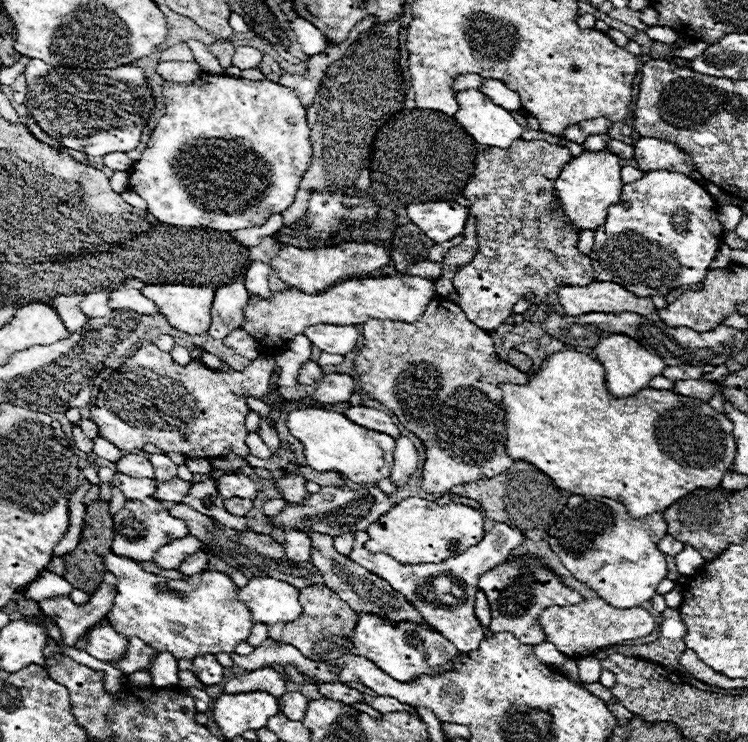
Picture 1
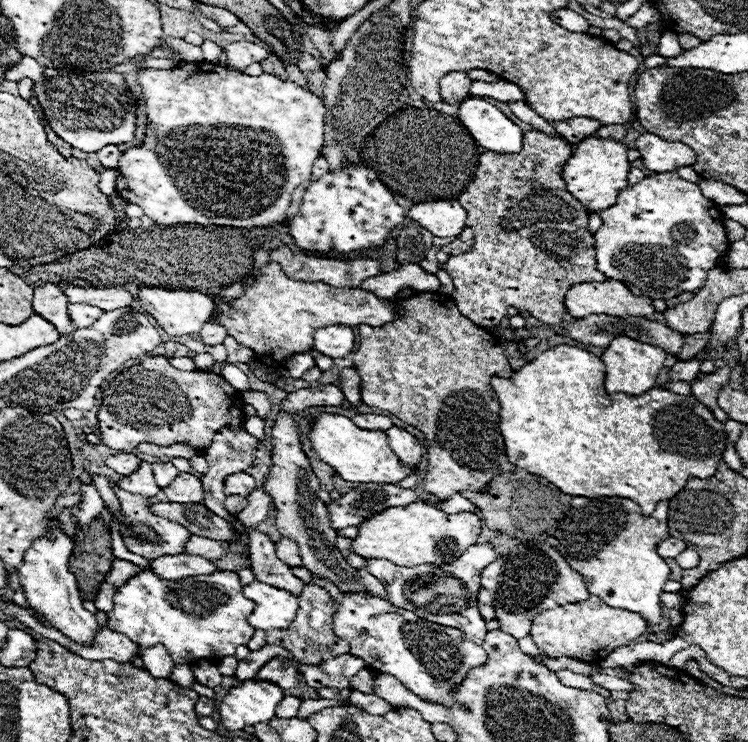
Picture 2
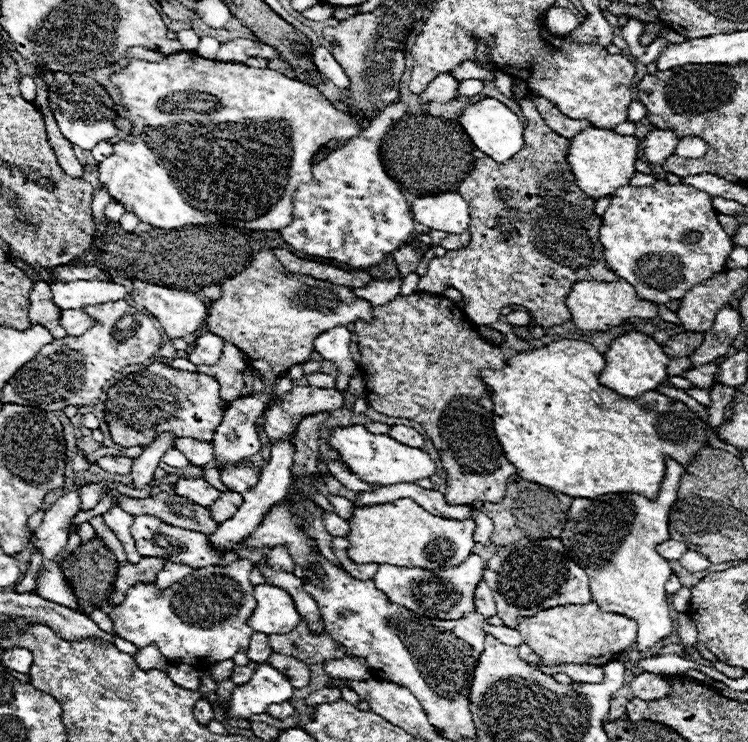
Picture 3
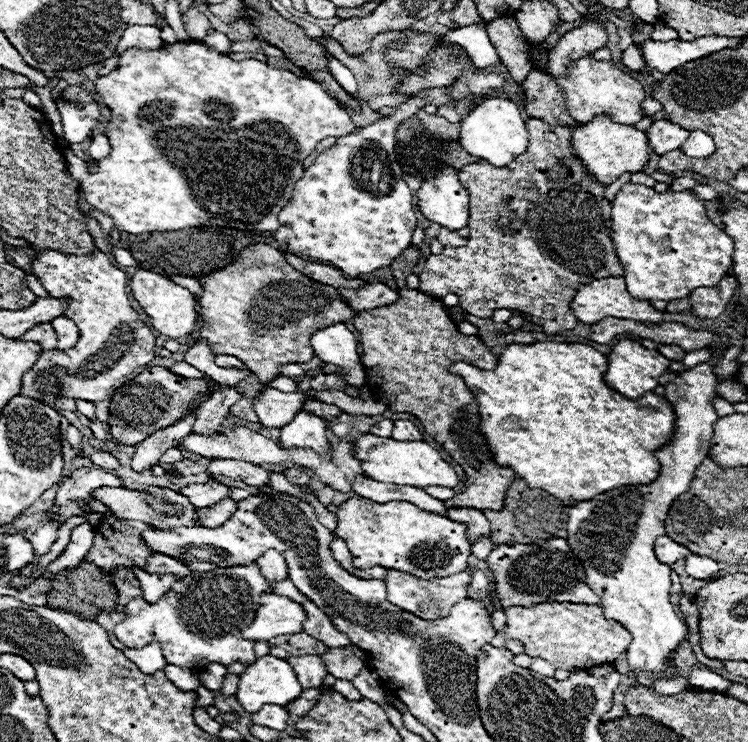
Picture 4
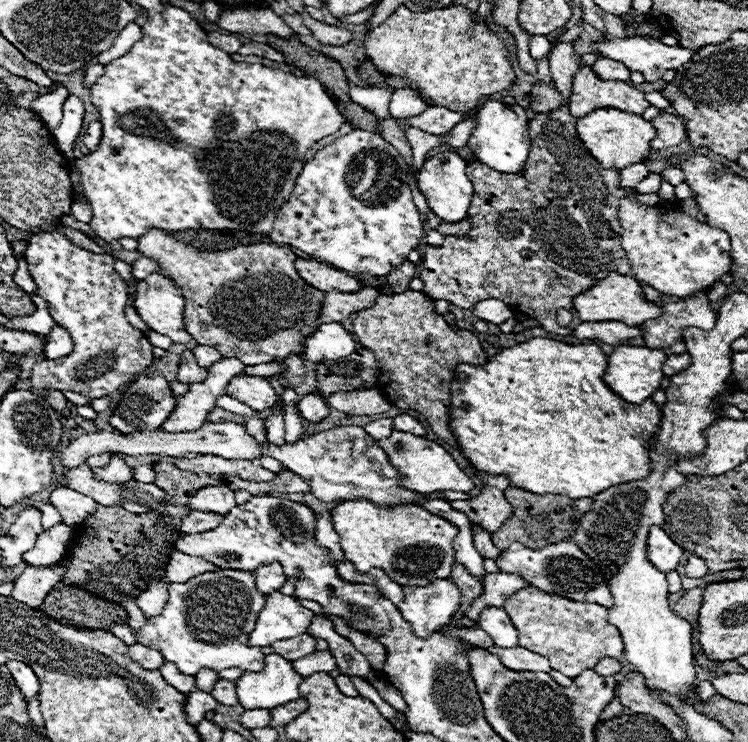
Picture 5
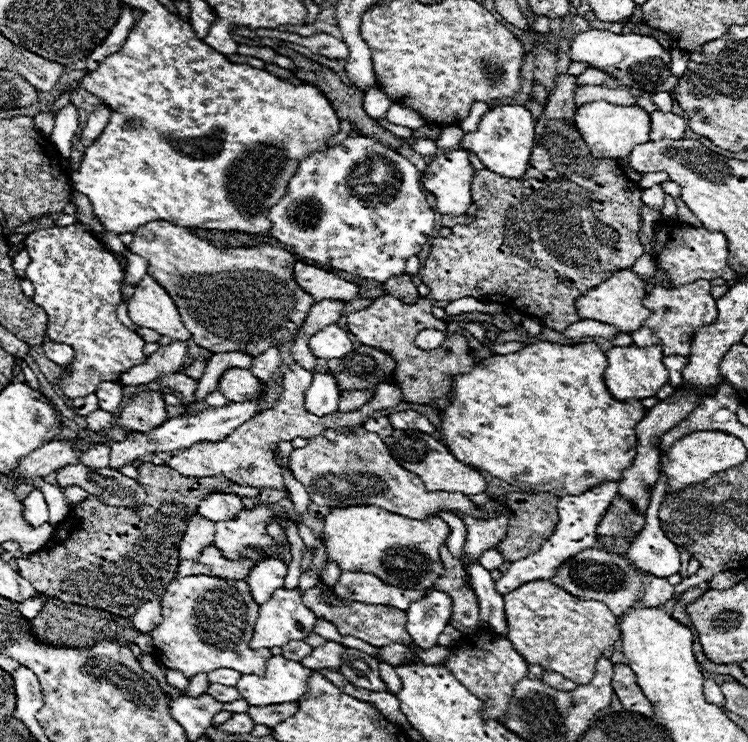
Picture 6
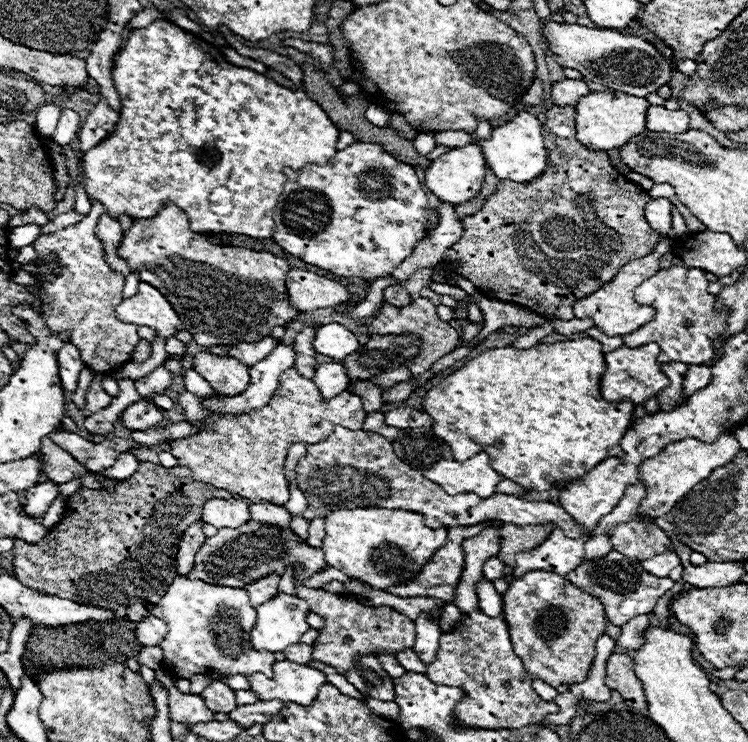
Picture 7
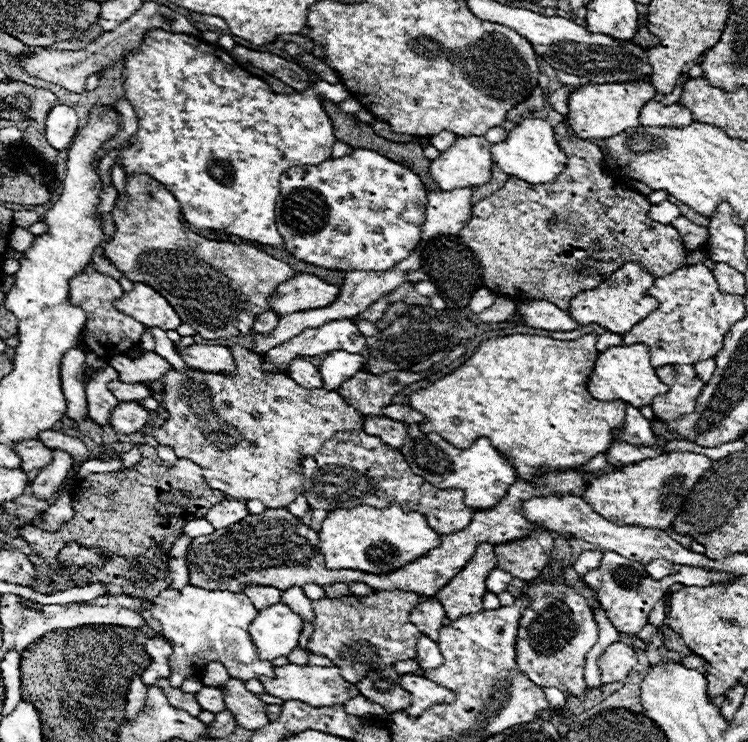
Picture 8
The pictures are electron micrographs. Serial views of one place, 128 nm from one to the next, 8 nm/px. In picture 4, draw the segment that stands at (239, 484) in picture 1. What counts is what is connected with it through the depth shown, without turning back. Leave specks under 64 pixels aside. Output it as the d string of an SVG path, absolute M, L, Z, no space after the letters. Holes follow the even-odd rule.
M210 460L208 474L222 474L232 480L242 480L250 486L268 484L268 472L262 466L248 464L248 462L234 462L234 460Z

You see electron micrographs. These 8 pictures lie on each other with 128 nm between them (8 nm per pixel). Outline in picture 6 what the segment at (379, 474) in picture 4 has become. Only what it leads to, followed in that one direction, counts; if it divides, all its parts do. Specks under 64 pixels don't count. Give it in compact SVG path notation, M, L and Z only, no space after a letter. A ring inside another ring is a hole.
M394 430L394 434L390 438L386 438L384 442L388 444L392 456L396 458L396 462L400 466L404 466L406 470L416 472L418 476L422 476L428 492L444 490L444 492L462 492L462 494L474 496L474 494L480 494L480 492L486 490L486 478L478 470L474 470L472 466L468 466L464 462L458 462L448 452L448 448L430 434L424 434L424 432L418 432L418 430L406 430L406 432L404 430Z

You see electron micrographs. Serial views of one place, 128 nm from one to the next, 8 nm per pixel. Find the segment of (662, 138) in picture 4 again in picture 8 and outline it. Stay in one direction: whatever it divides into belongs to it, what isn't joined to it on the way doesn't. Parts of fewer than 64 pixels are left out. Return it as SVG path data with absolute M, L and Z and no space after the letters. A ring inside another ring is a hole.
M648 100L640 110L640 124L642 126L674 126L682 128L686 124L692 124L690 110L680 104L664 106L662 102Z

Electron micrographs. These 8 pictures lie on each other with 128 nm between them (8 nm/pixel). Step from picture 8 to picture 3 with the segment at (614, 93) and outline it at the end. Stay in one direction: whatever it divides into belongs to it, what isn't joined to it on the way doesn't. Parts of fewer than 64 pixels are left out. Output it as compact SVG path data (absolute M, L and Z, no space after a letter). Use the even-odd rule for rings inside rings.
M586 128L570 140L568 164L576 176L576 184L582 192L588 192L594 200L602 196L612 196L616 188L626 186L636 172L636 160L640 156L640 140L636 136L622 136L614 130L604 128Z

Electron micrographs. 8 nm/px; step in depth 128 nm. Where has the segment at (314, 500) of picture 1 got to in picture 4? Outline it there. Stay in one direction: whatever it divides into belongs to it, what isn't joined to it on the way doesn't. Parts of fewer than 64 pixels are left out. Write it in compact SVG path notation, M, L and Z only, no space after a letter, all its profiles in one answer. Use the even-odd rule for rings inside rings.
M450 508L448 518L456 522L464 522L468 526L468 542L474 544L478 538L490 536L490 524L482 512L476 512L474 508Z

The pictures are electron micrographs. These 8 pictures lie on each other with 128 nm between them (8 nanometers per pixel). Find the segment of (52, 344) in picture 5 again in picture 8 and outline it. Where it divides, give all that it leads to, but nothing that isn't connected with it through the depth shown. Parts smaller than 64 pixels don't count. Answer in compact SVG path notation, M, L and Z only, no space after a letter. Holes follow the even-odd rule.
M76 346L64 354L62 368L60 368L60 378L62 378L62 392L66 398L66 416L72 418L74 422L84 422L86 420L86 390L84 390L84 374L82 374L82 364L86 360L86 354Z

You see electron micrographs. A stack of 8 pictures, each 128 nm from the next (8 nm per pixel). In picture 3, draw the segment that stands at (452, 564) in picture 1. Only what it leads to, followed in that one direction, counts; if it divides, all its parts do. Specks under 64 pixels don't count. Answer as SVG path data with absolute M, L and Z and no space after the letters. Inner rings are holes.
M472 554L464 564L442 572L380 564L374 580L376 586L388 594L390 602L396 602L426 618L452 620L452 618L460 618L464 612L474 610L474 590L476 584L482 580L482 572L484 572L484 560L478 554ZM488 626L486 630L488 630L488 634L500 638L504 644L510 644L510 646L520 646L524 642L520 638L520 634L516 630L512 630L512 628L508 628L508 626L498 626L498 628L496 626Z

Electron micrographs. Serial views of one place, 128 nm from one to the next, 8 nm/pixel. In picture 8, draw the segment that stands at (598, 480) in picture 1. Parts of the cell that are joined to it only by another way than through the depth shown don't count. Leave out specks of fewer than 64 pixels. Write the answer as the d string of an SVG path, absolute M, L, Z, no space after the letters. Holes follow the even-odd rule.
M510 334L510 336L498 336L498 338L490 338L486 342L482 342L476 352L462 364L458 366L454 372L446 374L444 378L436 380L434 384L426 386L426 388L420 388L416 392L410 394L410 406L416 408L418 412L424 414L424 424L420 424L420 430L422 432L432 432L432 434L440 434L446 442L450 442L454 448L460 448L460 450L466 450L470 448L470 442L478 440L478 438L490 438L492 446L498 448L500 452L504 452L514 468L516 468L516 474L522 476L522 478L530 478L542 470L548 470L548 468L576 468L576 466L582 466L586 464L588 460L592 460L596 454L602 454L610 448L610 444L614 442L614 436L612 436L612 428L620 426L624 416L626 416L626 404L622 400L612 400L612 402L602 402L602 400L596 400L588 394L586 390L586 382L588 382L588 376L594 368L594 362L596 362L596 356L598 356L598 350L596 350L596 336L594 334L584 334L576 340L554 340L550 336L528 336L528 334Z

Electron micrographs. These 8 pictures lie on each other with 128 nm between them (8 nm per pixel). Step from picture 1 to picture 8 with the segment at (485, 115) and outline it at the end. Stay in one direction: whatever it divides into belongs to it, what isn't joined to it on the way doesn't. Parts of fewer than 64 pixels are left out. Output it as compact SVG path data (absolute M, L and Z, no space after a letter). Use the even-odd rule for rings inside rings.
M540 118L522 120L514 130L510 130L510 136L506 142L492 146L492 158L506 174L516 176L528 184L554 182L568 162L566 154L562 152L562 148L558 146L554 138L554 128L546 120L540 120ZM448 130L438 132L436 136L430 136L430 144L432 144L436 150L440 150L440 152L448 150L454 140L456 140L456 134L452 134L452 132L448 132Z

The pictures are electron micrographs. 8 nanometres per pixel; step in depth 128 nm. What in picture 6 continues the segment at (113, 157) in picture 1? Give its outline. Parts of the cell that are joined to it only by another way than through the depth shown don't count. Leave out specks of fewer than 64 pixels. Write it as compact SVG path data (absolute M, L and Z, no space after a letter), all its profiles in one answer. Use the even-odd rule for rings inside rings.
M100 104L100 106L88 116L86 124L84 124L82 130L80 130L80 142L82 142L84 146L94 144L94 140L104 132L106 124L110 122L110 114L112 114L112 110L110 110L106 104Z

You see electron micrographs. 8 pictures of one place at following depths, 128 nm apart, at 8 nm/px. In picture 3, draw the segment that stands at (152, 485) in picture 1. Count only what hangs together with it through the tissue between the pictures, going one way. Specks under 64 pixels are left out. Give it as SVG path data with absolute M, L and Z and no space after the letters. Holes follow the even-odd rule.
M162 432L154 438L154 442L144 446L144 452L138 458L134 458L134 462L132 462L130 476L134 480L132 482L134 488L144 488L152 482L154 470L158 468L166 450L170 450L174 446L174 440L176 440L176 436L172 432Z

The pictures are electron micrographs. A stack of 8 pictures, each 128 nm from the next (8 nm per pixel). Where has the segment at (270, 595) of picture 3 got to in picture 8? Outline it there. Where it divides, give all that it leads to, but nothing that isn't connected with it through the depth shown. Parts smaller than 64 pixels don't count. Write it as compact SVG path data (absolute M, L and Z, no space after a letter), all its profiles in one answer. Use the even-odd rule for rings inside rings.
M276 604L272 608L260 610L252 620L248 632L258 646L260 658L274 660L280 656L288 656L298 646L302 618L288 606Z

